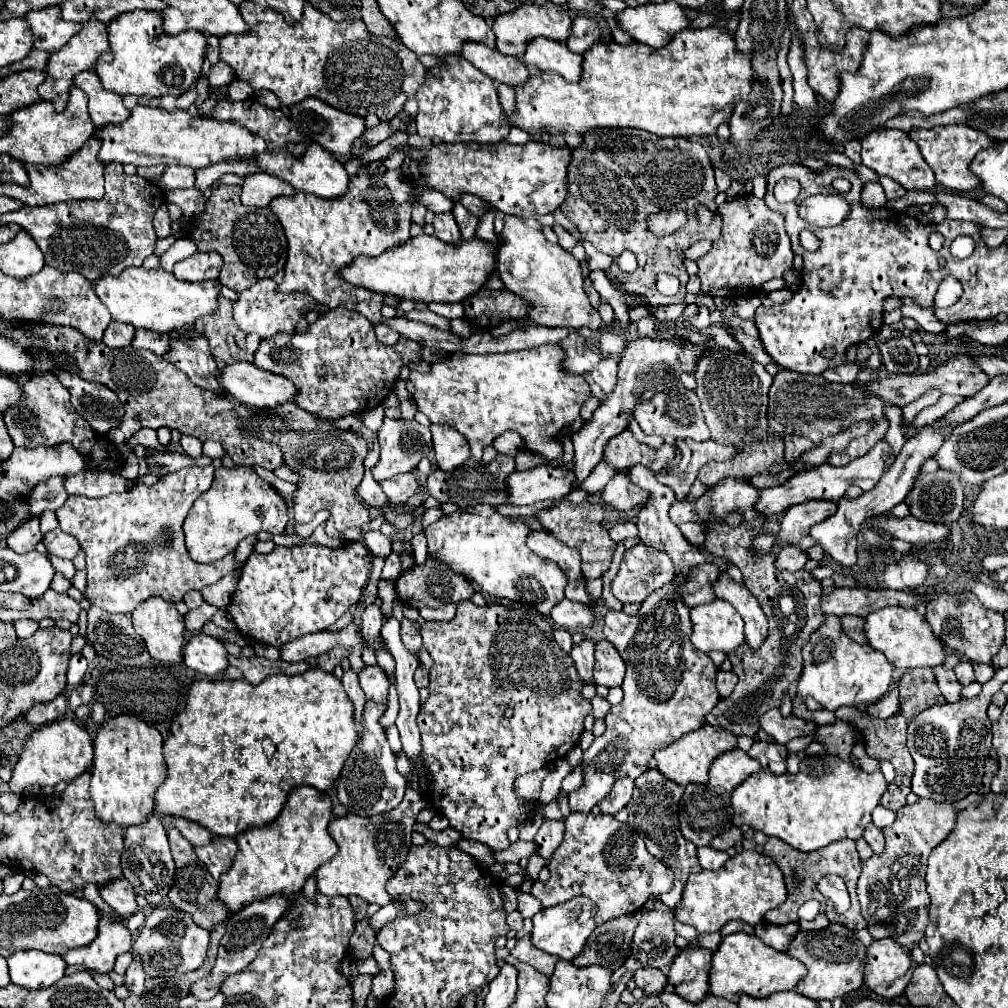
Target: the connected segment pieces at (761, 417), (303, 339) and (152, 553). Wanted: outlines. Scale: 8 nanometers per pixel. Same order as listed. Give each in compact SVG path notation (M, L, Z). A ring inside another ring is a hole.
M714 346L696 364L696 396L700 398L706 424L712 432L710 440L716 444L736 446L736 454L728 462L708 462L700 468L698 480L708 488L716 486L718 478L750 478L756 488L772 488L784 484L792 478L794 470L782 470L778 474L770 472L770 466L784 462L784 442L776 436L768 436L768 390L772 376L766 368L748 356L738 356L726 348Z
M348 308L326 310L302 334L274 334L272 338L262 340L258 352L254 354L256 366L274 374L282 374L290 382L294 382L298 388L294 402L310 414L320 414L320 418L344 418L344 414L362 414L382 404L384 398L394 390L394 382L398 380L402 366L408 366L412 362L422 362L418 342L400 338L394 346L384 346L376 342L374 326L368 322L368 318Z
M186 466L182 470L170 472L160 478L154 486L137 483L128 492L110 494L104 498L84 498L84 496L68 496L66 504L56 510L58 526L78 538L80 546L86 552L86 592L84 598L90 604L104 608L106 612L132 612L142 600L150 596L162 596L168 602L180 602L186 592L201 590L203 587L215 584L226 574L234 572L234 554L224 556L214 564L196 564L188 558L184 546L182 522L192 508L194 500L206 492L214 478L214 466Z

